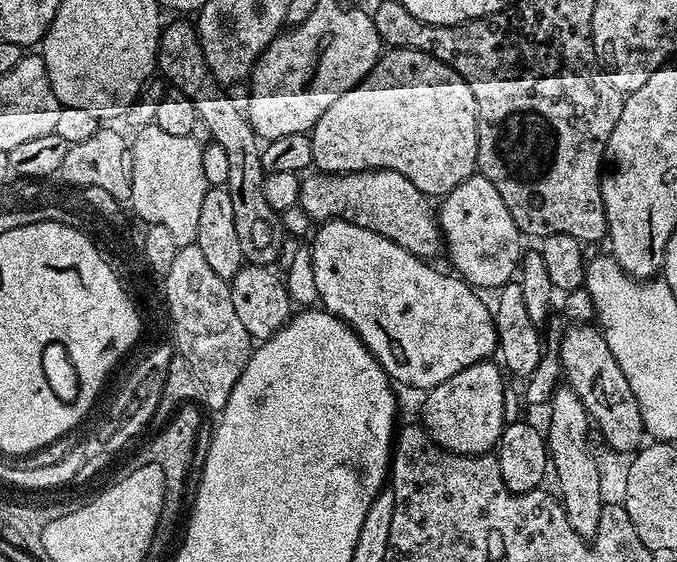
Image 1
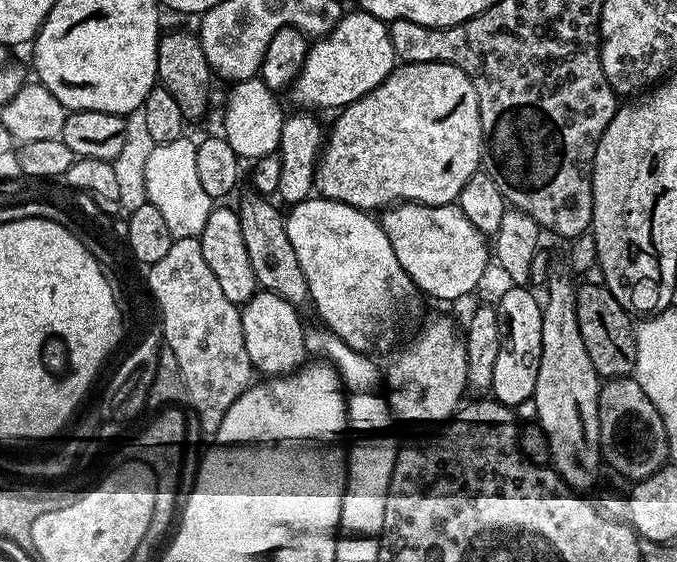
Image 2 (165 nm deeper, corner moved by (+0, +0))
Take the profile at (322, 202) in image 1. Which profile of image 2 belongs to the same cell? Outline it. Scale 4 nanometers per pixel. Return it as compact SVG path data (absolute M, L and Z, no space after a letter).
M400 202L383 213L382 223L398 262L402 262L402 270L406 270L423 295L425 292L436 300L460 300L479 286L488 260L490 264L490 244L484 241L485 233L476 229L455 203Z

